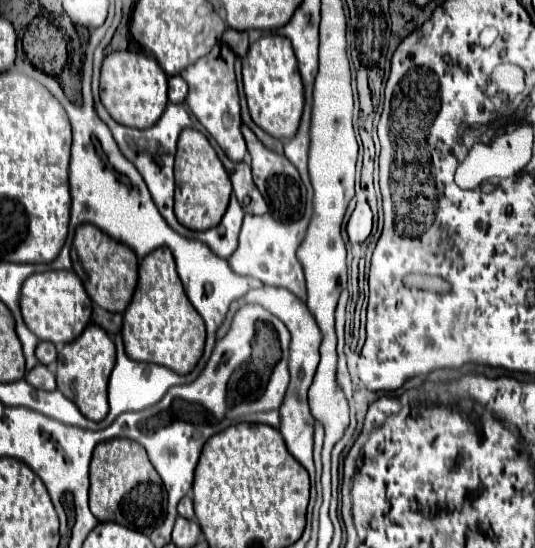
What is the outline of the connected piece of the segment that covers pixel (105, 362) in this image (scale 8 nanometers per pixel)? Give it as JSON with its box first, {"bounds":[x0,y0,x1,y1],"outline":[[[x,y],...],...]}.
{"bounds":[56,323,116,421],"outline":[[[90,323],[86,331],[72,343],[66,343],[58,353],[58,369],[56,369],[56,383],[58,389],[72,399],[82,415],[92,421],[102,421],[108,415],[108,377],[114,369],[116,361],[116,347],[108,333]]]}

